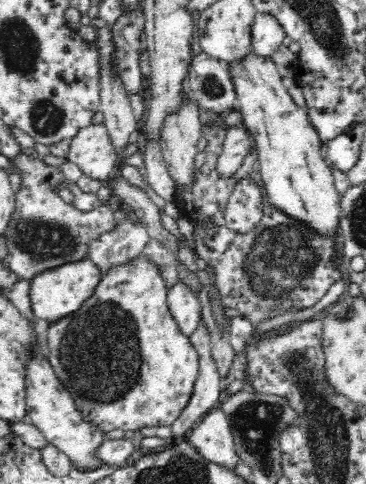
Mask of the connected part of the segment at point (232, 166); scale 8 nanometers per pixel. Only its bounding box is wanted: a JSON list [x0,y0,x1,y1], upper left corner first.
[218,124,254,177]

